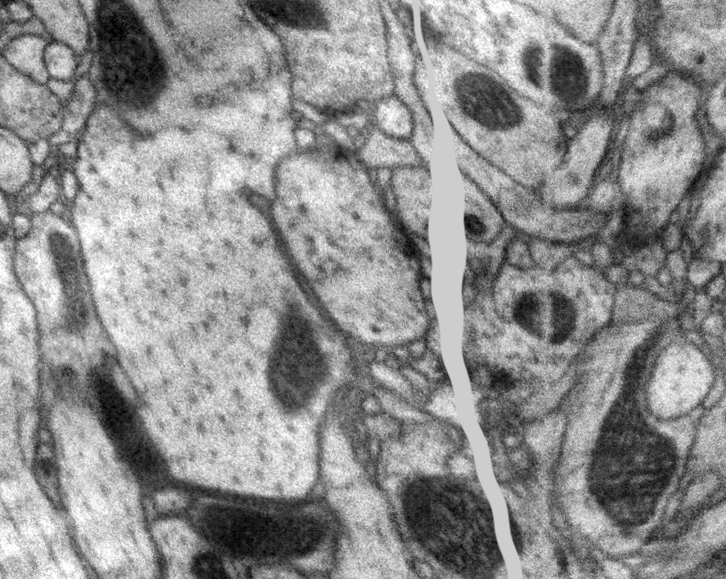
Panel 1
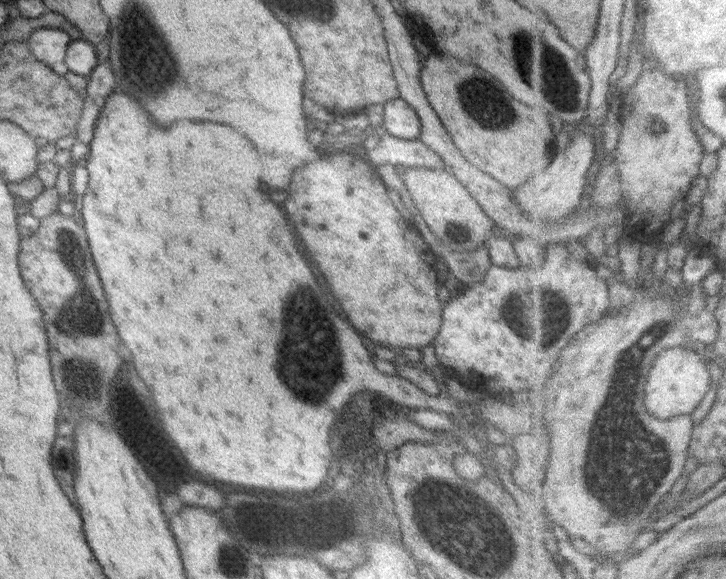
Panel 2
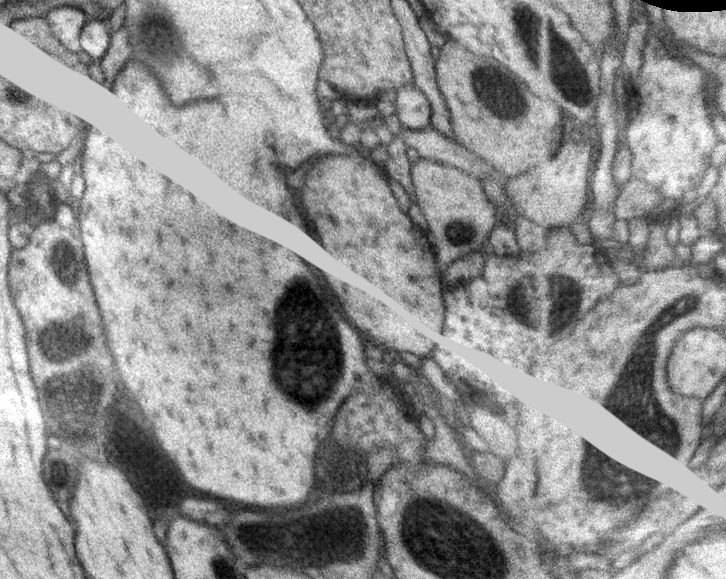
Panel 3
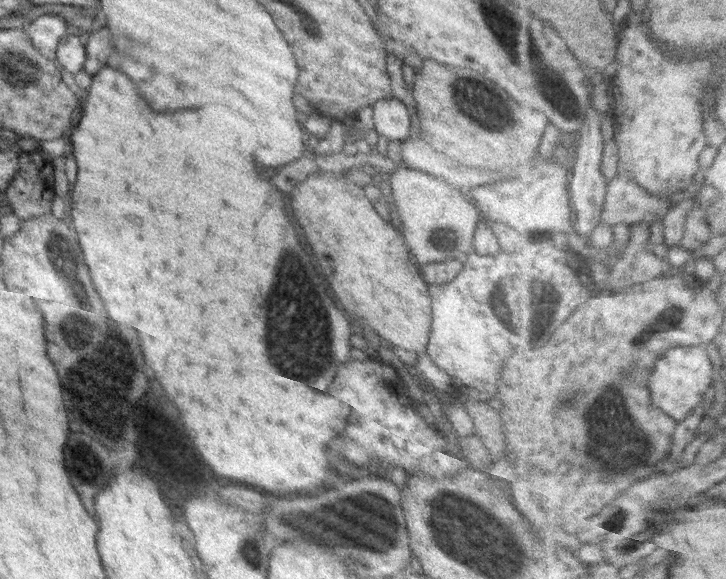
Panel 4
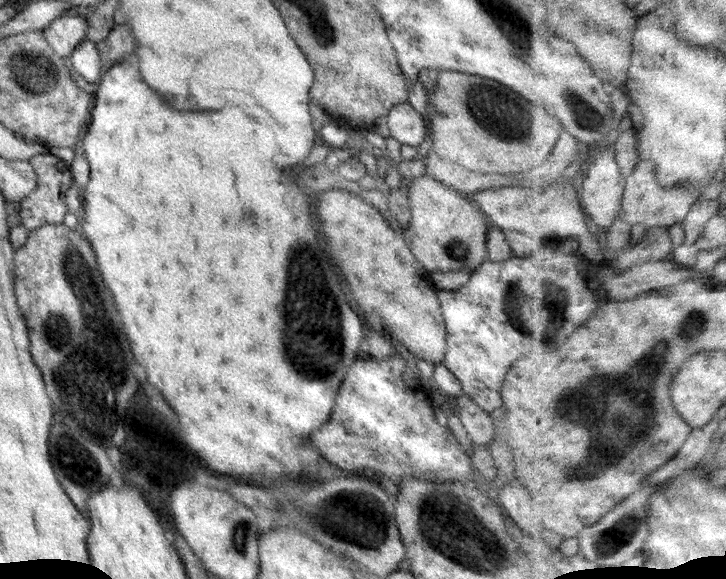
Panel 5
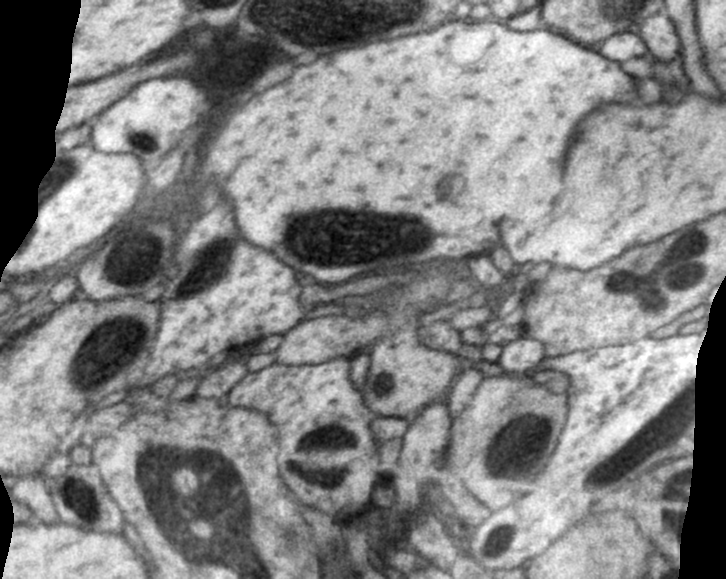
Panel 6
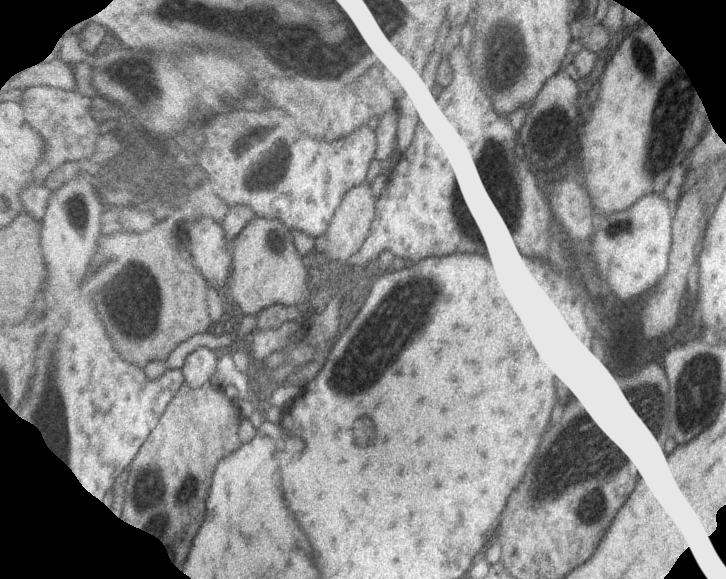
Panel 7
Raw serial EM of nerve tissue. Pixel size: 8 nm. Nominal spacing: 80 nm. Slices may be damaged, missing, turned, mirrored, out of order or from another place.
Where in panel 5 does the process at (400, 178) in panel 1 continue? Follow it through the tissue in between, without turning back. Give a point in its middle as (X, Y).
(446, 233)

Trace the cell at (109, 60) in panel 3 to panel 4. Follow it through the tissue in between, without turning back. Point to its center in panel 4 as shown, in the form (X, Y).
(99, 49)

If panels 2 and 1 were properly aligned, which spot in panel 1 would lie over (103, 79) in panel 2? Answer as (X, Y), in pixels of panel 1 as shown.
(87, 83)

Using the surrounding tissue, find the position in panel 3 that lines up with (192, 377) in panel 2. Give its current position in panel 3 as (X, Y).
(183, 392)

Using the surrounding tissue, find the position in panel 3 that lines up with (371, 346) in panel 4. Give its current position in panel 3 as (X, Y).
(382, 354)

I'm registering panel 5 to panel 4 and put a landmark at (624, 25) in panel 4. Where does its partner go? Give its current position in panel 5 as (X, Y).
(637, 30)

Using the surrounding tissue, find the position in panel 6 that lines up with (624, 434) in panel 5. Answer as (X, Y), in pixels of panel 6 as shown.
(186, 529)

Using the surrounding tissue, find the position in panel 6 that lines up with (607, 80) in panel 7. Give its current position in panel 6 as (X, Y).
(58, 259)

